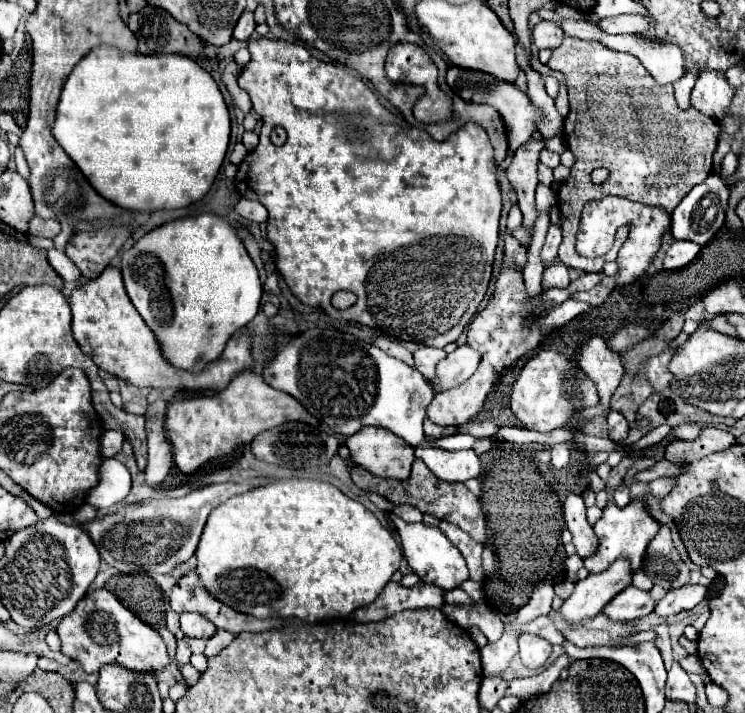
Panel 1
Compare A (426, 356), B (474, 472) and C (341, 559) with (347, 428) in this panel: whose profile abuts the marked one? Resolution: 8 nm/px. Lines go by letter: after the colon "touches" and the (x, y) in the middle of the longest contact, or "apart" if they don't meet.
A: touches (422, 374)
B: touches (442, 448)
C: apart

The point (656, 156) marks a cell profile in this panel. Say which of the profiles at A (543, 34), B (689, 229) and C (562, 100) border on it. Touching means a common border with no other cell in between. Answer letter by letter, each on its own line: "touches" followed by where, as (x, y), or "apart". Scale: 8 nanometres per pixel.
A: touches (560, 44)
B: touches (690, 190)
C: touches (569, 102)

